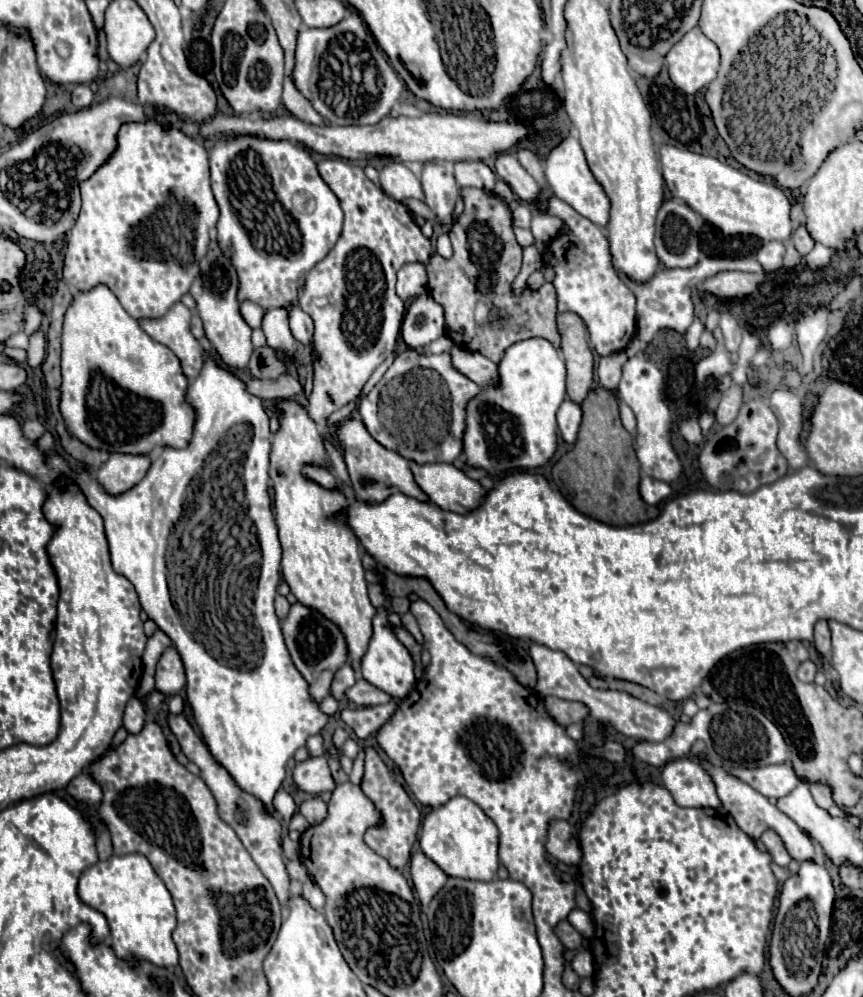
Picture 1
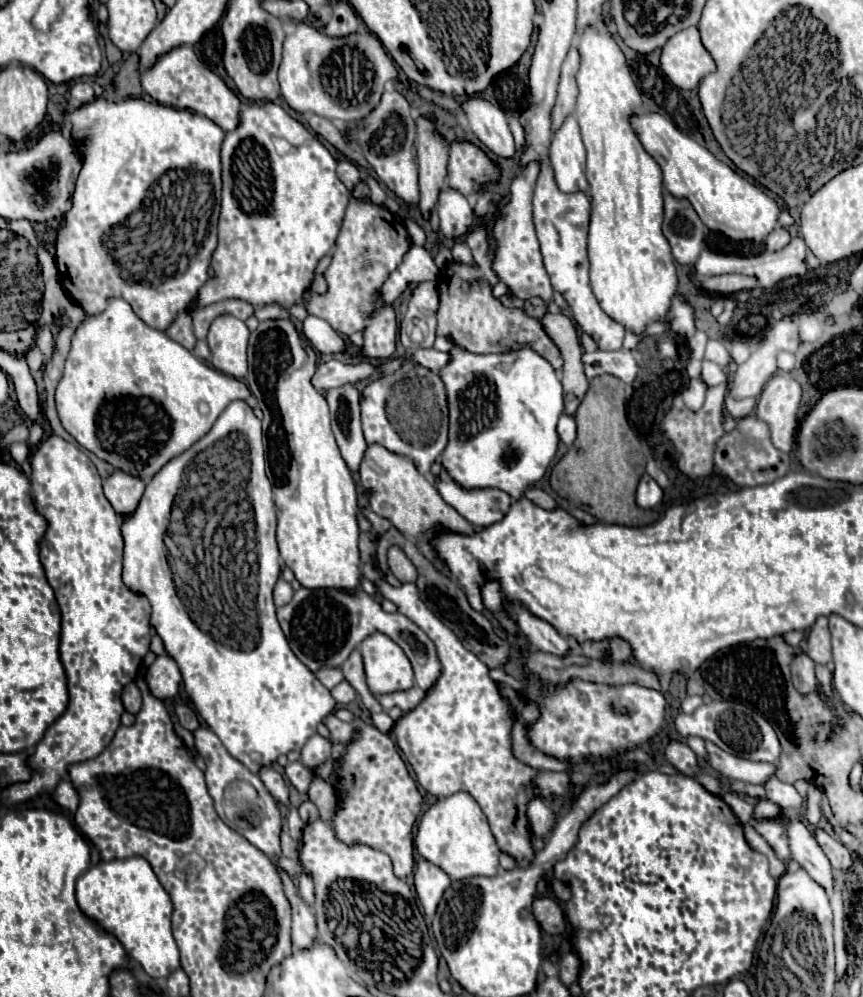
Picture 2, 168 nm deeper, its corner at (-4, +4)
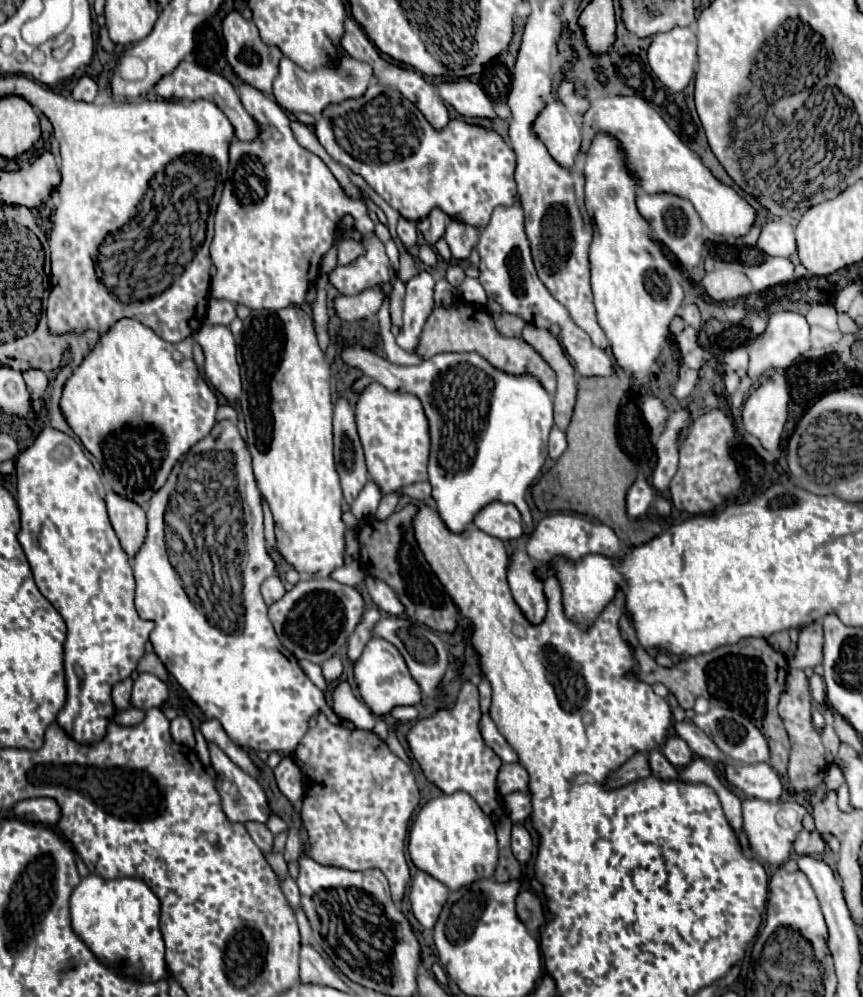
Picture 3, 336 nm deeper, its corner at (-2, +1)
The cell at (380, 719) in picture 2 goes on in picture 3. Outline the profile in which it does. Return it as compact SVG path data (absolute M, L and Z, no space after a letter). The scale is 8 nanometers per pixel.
M342 681L336 689L334 689L334 713L340 715L346 721L352 721L358 729L374 729L374 715L366 709L364 703L360 703L350 685L346 681Z

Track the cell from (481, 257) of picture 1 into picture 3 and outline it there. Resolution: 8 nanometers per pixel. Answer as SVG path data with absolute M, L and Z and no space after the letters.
M456 299L450 307L436 307L430 315L430 319L426 321L426 327L422 331L422 343L418 345L418 353L426 359L430 359L432 355L444 353L444 351L476 351L480 353L484 359L488 359L494 367L502 369L502 371L510 371L510 373L522 373L522 371L530 371L532 375L538 375L538 379L542 379L542 385L546 387L546 391L554 393L556 389L556 373L554 369L542 359L542 355L528 345L522 337L504 337L498 333L494 319L490 319L490 315L482 315L478 317L476 313L468 313L466 303L462 303L460 299Z

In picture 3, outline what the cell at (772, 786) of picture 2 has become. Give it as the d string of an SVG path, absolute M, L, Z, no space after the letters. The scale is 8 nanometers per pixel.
M730 763L726 767L726 779L742 789L746 797L756 797L764 801L780 801L784 793L782 779L768 763L744 765L744 763Z

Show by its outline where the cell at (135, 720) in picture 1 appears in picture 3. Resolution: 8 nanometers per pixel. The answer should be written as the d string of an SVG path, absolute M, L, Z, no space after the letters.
M124 679L122 683L116 683L116 685L114 685L112 699L114 699L116 709L120 709L120 711L130 709L130 707L132 707L130 697L132 697L132 679Z

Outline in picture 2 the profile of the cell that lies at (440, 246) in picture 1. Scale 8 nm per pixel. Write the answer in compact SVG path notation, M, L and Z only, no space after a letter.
M456 240L456 242L454 242L452 256L454 256L454 260L460 262L460 264L474 264L474 260L472 260L472 252L470 252L470 248L468 248L462 240Z

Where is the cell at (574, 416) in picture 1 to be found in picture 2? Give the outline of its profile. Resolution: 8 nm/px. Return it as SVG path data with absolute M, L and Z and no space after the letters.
M562 414L556 432L558 432L560 440L562 440L566 446L572 446L572 442L576 440L576 422L574 422L574 418Z

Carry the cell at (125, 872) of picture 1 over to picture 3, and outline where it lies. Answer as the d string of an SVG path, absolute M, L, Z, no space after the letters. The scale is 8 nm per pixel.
M88 875L80 881L80 885L74 889L70 897L70 915L74 931L102 963L118 965L126 975L138 981L160 981L168 975L166 947L160 933L160 899L142 879L136 877L104 879L100 875Z

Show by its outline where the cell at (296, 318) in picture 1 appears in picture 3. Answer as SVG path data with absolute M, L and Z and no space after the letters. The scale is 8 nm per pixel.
M360 343L344 345L340 349L340 357L346 365L360 369L366 377L376 379L384 387L392 391L410 391L422 399L432 437L428 463L432 497L440 517L450 531L464 531L472 523L474 515L490 501L516 505L526 529L532 531L532 515L526 505L526 491L538 477L548 457L548 433L554 425L552 397L532 373L512 375L500 371L478 353L438 353L422 361L418 367L400 367L382 359Z

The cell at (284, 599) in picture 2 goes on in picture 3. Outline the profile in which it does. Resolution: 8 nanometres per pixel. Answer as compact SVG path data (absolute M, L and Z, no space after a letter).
M272 575L272 577L268 577L268 579L262 583L262 597L264 597L264 601L266 601L268 605L272 605L272 603L276 603L278 599L282 599L284 593L286 593L286 589L284 589L284 583L282 583L282 579L280 579L278 575Z

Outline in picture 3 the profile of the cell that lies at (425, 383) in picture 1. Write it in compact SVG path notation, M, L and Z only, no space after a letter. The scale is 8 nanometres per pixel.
M372 381L360 393L356 403L356 423L366 453L368 473L382 493L392 493L400 487L428 479L426 467L430 455L430 427L422 401L416 395L388 391L382 383Z

